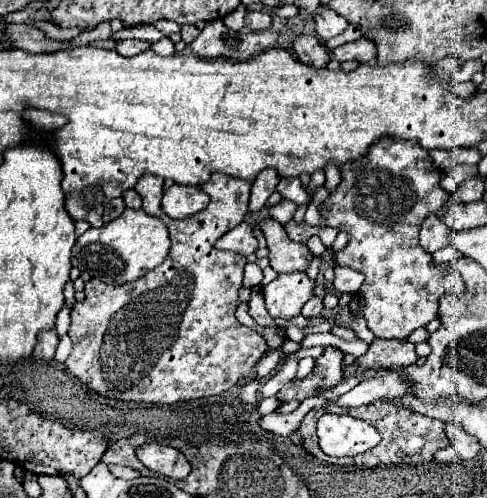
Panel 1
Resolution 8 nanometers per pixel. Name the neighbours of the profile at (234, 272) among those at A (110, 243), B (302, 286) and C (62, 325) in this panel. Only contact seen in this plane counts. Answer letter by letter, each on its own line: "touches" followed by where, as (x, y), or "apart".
A: touches (150, 269)
B: apart
C: touches (70, 318)

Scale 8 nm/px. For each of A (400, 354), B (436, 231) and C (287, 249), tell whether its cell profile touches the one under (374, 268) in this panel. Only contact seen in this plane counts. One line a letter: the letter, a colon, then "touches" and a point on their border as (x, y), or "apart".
A: touches (391, 337)
B: touches (419, 232)
C: apart

